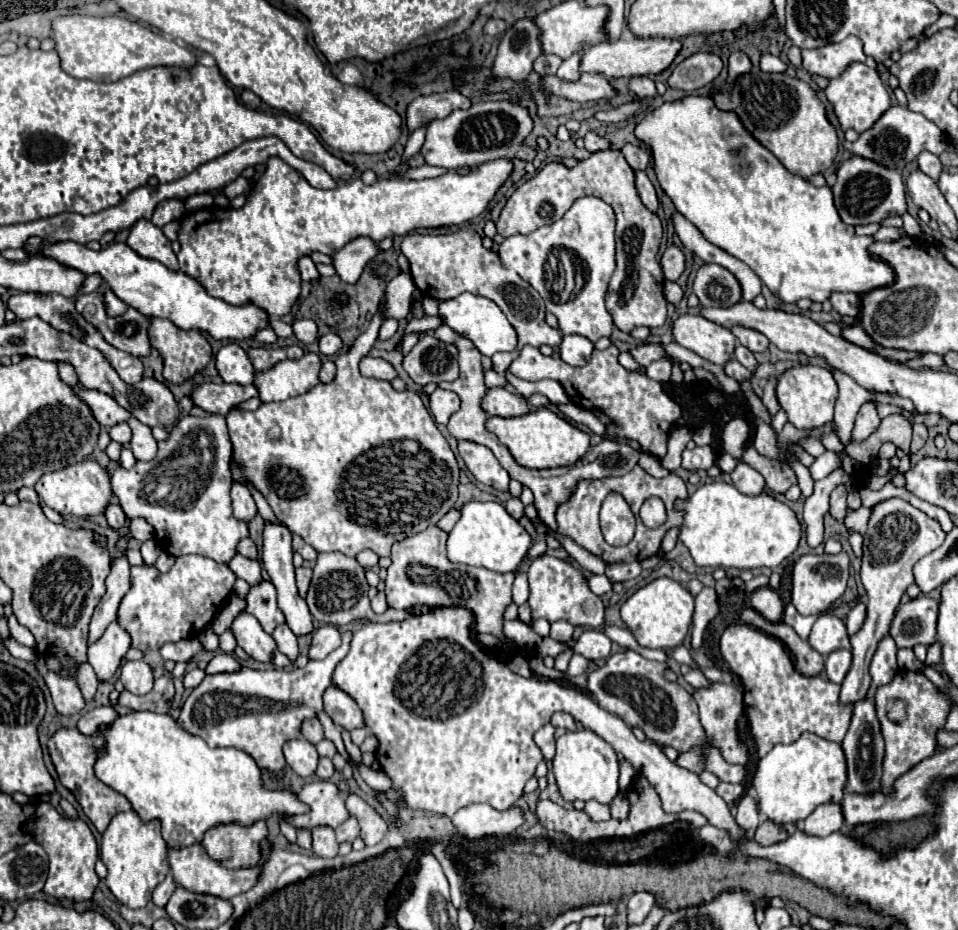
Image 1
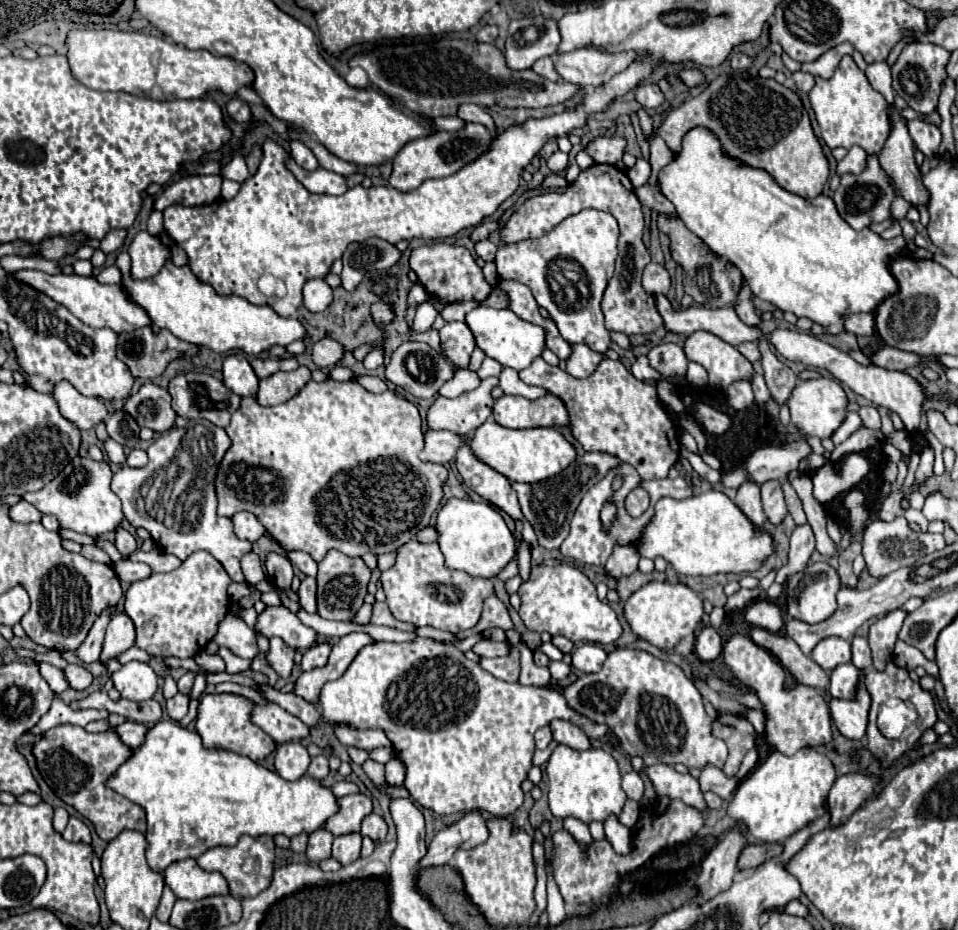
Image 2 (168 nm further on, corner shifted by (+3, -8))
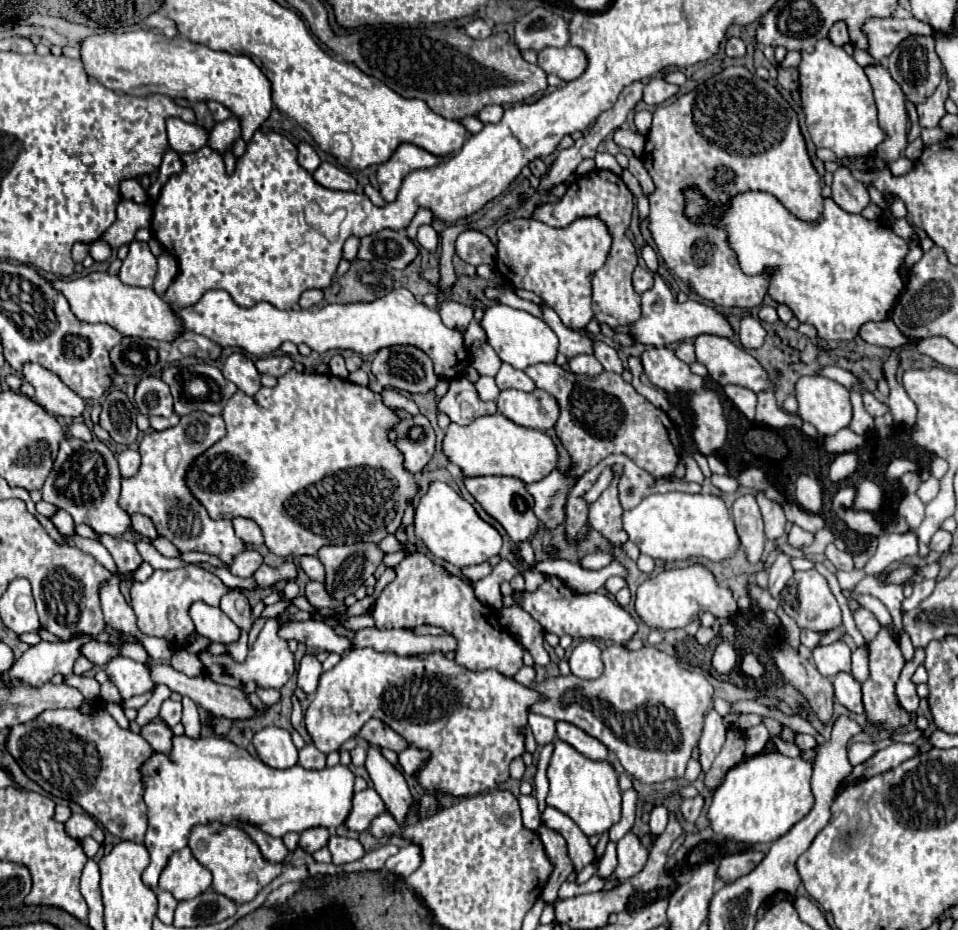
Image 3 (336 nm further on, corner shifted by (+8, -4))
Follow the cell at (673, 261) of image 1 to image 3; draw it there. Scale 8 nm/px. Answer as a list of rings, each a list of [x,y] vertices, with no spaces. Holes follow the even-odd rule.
[[[636,268],[634,270],[634,276],[632,276],[632,284],[634,284],[634,290],[638,292],[638,294],[644,294],[646,290],[650,290],[652,288],[652,284],[654,284],[654,278],[652,278],[652,272],[650,270],[646,270],[646,268]]]

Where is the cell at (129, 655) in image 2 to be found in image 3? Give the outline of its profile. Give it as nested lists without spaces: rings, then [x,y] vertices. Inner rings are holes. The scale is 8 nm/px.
[[[90,640],[88,644],[84,644],[84,648],[80,648],[80,654],[86,656],[96,666],[106,666],[106,662],[116,658],[118,652],[120,652],[120,644],[96,642],[96,640]]]

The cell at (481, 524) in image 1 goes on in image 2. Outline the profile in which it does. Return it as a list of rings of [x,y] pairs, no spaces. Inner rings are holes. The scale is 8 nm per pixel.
[[[451,498],[437,514],[437,530],[439,548],[445,556],[447,568],[463,570],[479,578],[495,578],[515,558],[513,534],[509,532],[503,516],[491,504]]]

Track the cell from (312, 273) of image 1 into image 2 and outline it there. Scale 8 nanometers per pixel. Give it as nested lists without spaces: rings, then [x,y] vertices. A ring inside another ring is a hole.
[[[323,278],[307,280],[303,286],[303,304],[309,312],[323,312],[331,304],[331,288]]]

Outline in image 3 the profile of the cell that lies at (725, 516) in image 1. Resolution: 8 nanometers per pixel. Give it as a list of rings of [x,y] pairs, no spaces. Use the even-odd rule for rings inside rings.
[[[656,492],[646,496],[636,508],[624,510],[624,530],[642,554],[664,562],[688,560],[694,556],[720,562],[730,558],[740,546],[734,532],[732,516],[722,498],[712,494],[684,494],[684,492]]]

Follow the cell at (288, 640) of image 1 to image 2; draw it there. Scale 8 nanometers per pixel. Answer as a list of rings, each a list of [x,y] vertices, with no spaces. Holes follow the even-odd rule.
[[[271,638],[269,642],[271,642],[271,648],[267,654],[267,660],[281,678],[287,678],[291,674],[291,668],[293,668],[295,650],[289,648],[281,638]]]

